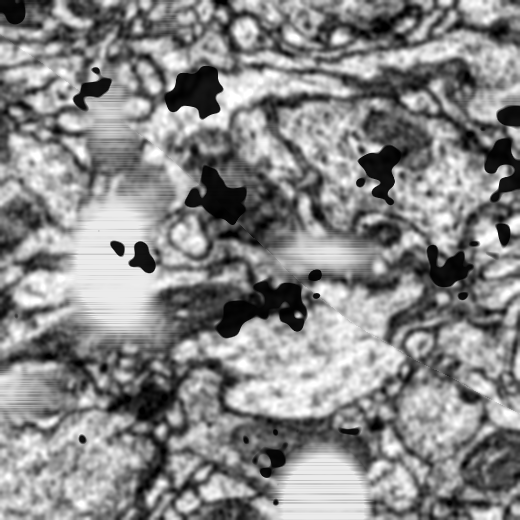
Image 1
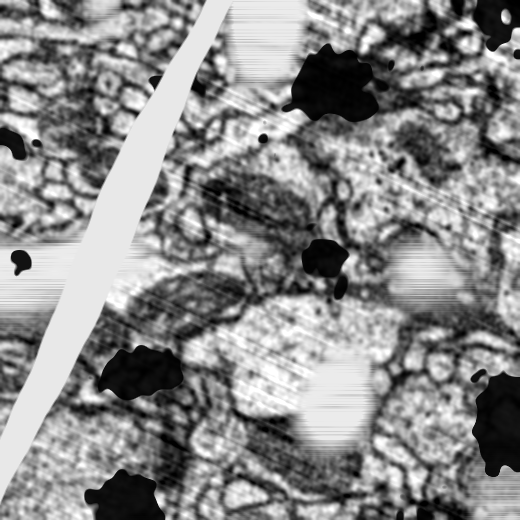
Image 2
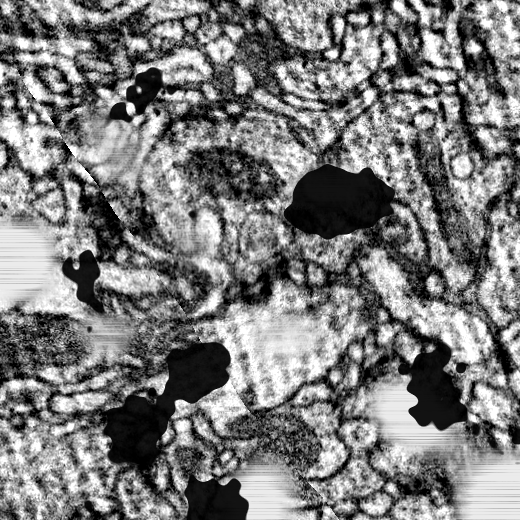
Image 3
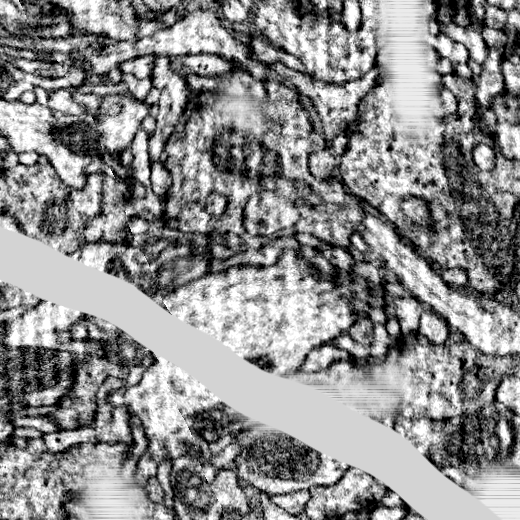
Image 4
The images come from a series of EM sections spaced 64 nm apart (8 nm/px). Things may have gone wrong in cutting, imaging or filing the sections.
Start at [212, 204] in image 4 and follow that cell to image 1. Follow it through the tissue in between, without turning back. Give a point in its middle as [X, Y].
[161, 307]

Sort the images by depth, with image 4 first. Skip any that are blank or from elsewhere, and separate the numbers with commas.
4, 3, 2, 1

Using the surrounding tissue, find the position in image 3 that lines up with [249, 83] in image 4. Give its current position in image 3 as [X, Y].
[237, 114]

